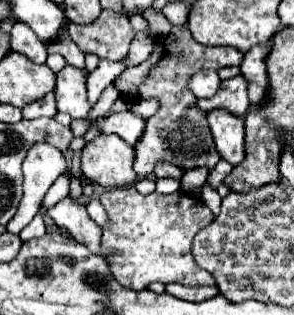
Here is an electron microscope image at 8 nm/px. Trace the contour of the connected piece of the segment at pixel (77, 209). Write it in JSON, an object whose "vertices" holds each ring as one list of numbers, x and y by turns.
{"vertices":[[63,198,61,202,57,202,53,208,49,208,49,216,53,218,53,222,59,228,69,230,69,234,85,244,91,252,97,252,99,256,103,256,101,252,101,228,91,220,91,216,87,214,87,208,83,204,77,204,73,198]]}

